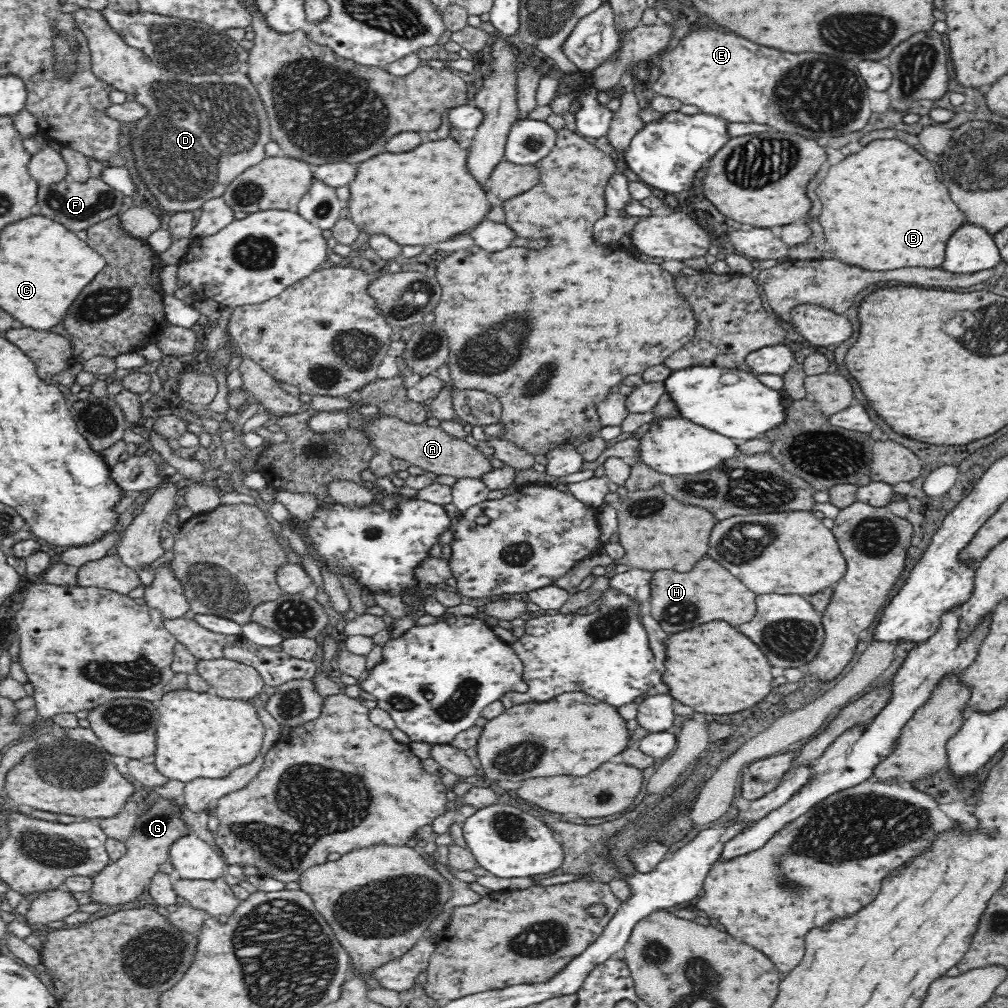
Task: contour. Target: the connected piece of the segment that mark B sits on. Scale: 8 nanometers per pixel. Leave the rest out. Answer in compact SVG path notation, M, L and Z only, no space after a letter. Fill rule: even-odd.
M874 140L864 146L862 152L844 158L840 166L828 170L822 184L816 188L816 194L824 206L820 224L828 248L838 260L866 270L894 270L906 266L936 268L944 262L948 238L966 223L966 217L950 200L946 186L938 182L930 162L900 140Z

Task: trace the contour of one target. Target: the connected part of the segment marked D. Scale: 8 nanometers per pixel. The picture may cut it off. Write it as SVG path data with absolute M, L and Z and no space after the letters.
M79 8L73 12L74 26L86 37L90 50L91 69L106 85L134 96L146 107L144 119L136 120L129 128L129 144L136 178L144 183L159 203L160 214L168 216L177 212L198 210L208 200L223 197L226 187L246 168L262 162L267 156L264 145L271 140L269 118L259 92L246 70L224 75L176 74L154 64L140 50L125 44L116 31L108 25L101 11Z

